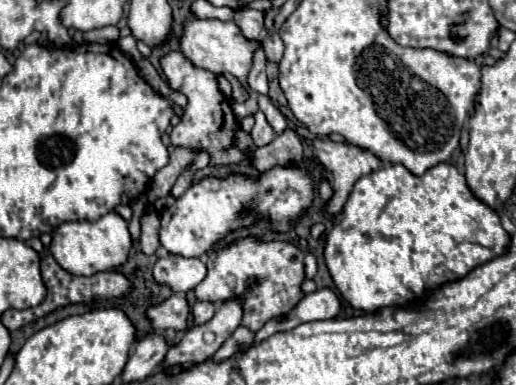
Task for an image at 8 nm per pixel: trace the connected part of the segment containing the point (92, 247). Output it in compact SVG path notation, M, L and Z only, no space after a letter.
M106 213L96 221L68 221L54 229L50 253L72 275L94 275L98 271L108 271L126 263L132 247L132 237L128 231L128 221L118 213Z

